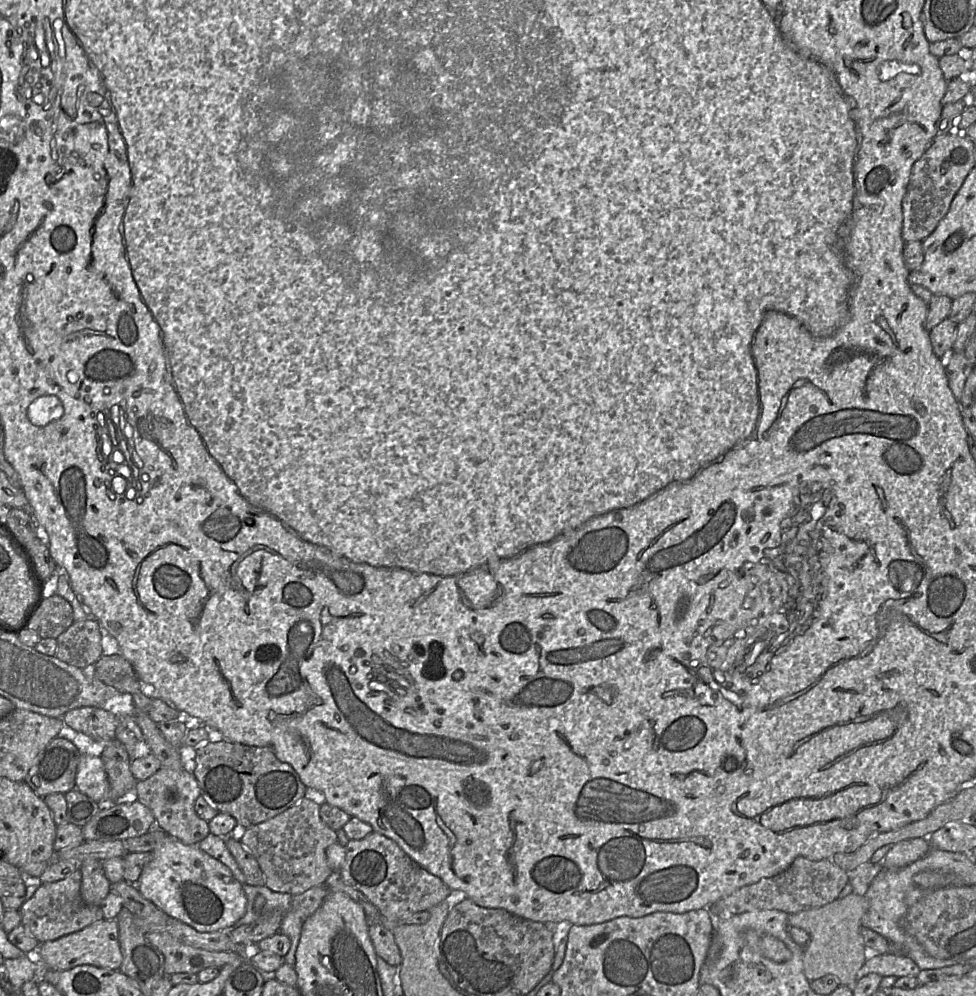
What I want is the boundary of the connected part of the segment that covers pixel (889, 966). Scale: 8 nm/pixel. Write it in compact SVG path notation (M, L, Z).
M873 952L859 971L858 978L870 973L876 973L882 977L917 977L919 972L920 969L917 964L906 955L878 954L877 952Z

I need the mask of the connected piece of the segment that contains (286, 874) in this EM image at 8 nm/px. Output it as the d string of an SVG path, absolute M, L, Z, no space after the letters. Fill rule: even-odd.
M303 797L281 814L236 834L259 863L265 885L271 890L298 895L312 887L325 885L333 873L326 850L338 842L337 833L324 823L319 809L316 802Z

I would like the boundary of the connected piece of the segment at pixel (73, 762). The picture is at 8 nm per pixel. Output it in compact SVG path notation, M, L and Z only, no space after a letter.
M57 736L39 754L25 783L41 798L75 788L80 753L68 739Z

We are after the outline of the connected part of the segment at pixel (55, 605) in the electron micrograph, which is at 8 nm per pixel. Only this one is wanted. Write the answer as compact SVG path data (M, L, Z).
M53 594L46 596L28 628L36 632L40 639L57 639L73 622L71 604L58 594Z

